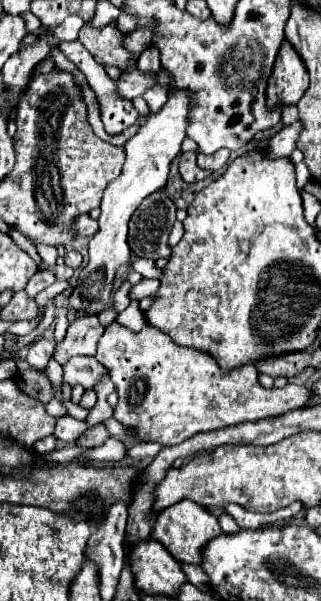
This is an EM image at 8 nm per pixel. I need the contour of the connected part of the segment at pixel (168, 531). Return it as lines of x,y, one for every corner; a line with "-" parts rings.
185,499
181,503
175,503
173,507
161,511
161,515
157,515
155,523
153,523
153,539
163,543
167,547
167,551
179,561
179,563
191,563
191,565
201,565
201,553
205,549
205,545
213,539
221,535
221,527
219,521
213,513
205,511
203,507
197,507
197,503

